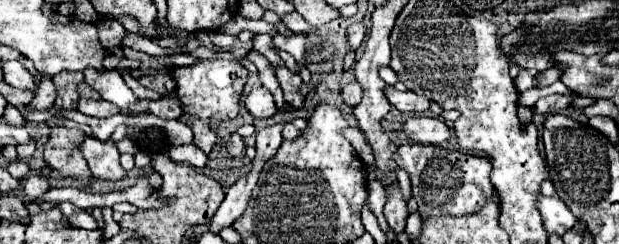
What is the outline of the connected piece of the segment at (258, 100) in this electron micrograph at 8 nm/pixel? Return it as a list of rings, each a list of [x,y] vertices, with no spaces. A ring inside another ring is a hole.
[[[264,87],[252,89],[250,95],[246,97],[244,105],[250,111],[250,115],[258,117],[258,119],[268,119],[268,117],[274,117],[278,113],[278,109],[274,105],[274,97]]]

